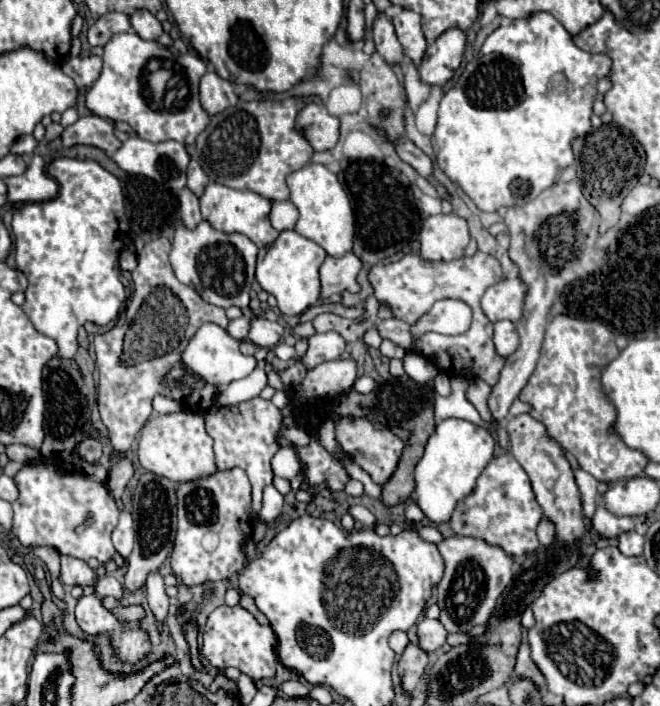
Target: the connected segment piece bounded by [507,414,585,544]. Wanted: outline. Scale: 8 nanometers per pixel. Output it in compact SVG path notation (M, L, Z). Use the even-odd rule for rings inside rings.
M519 414L515 418L511 418L507 422L507 432L509 432L509 438L511 438L511 454L515 456L515 460L523 466L523 470L527 472L529 480L531 480L531 486L533 486L533 492L535 492L535 498L539 502L539 506L543 508L543 516L555 524L555 538L563 544L575 544L577 540L583 538L585 534L585 518L583 518L583 506L581 506L581 494L579 494L579 488L575 484L575 476L573 476L573 470L567 462L567 458L563 456L563 448L559 444L555 444L547 434L545 434L545 428L541 422L533 420L529 414Z

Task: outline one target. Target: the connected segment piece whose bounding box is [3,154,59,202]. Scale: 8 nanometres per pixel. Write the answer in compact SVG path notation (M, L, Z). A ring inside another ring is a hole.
M37 154L23 174L3 178L3 182L7 184L9 202L43 202L51 200L59 190L57 182L47 176L45 160Z

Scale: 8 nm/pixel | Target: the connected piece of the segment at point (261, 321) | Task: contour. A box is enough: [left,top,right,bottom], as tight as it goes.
[249,316,283,348]

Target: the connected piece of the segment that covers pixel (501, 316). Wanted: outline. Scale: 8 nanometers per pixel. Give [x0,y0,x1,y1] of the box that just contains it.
[481,280,527,322]

